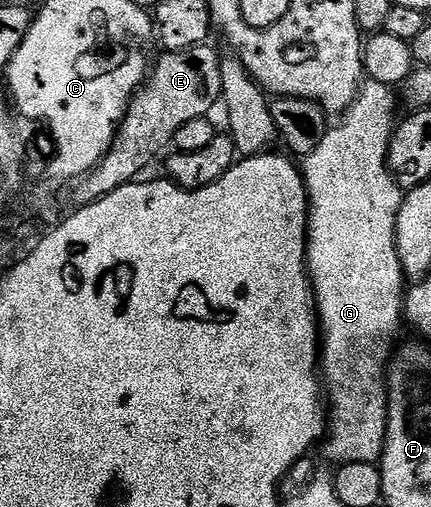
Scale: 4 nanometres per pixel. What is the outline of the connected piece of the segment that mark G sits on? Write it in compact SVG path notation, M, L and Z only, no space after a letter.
M365 79L360 85L360 93L356 95L355 102L337 119L340 120L337 124L335 121L329 127L322 142L318 142L318 146L314 146L314 150L309 156L303 157L302 160L304 185L308 191L308 278L312 282L314 308L318 313L318 323L322 333L322 376L326 381L326 400L330 405L330 431L323 444L325 443L325 454L333 460L333 465L336 466L341 464L376 464L384 452L384 439L388 433L388 393L385 381L382 379L382 366L389 363L390 349L393 347L392 339L395 338L400 324L402 328L404 297L406 295L406 277L400 265L398 246L396 245L396 223L406 192L396 181L392 171L388 169L387 161L388 147L394 135L392 115L396 112L396 100L398 104L397 93L395 96L392 92L395 91L387 84Z

